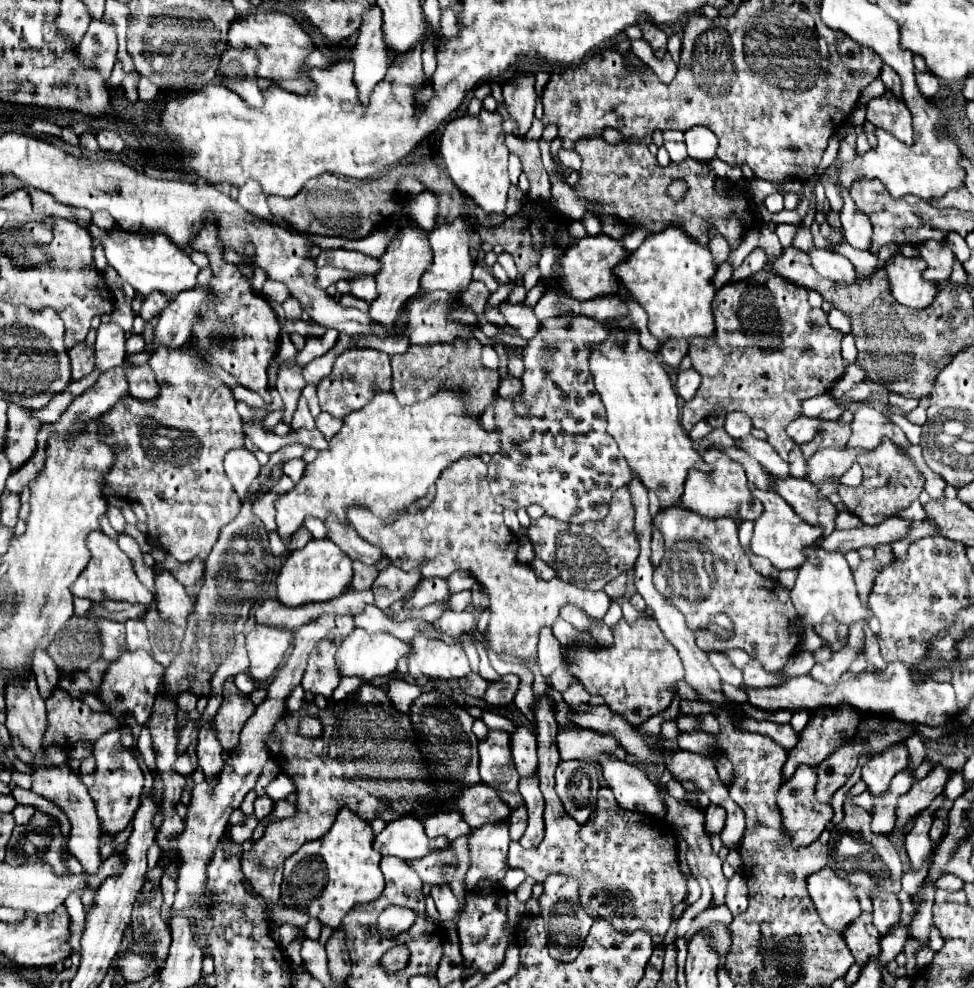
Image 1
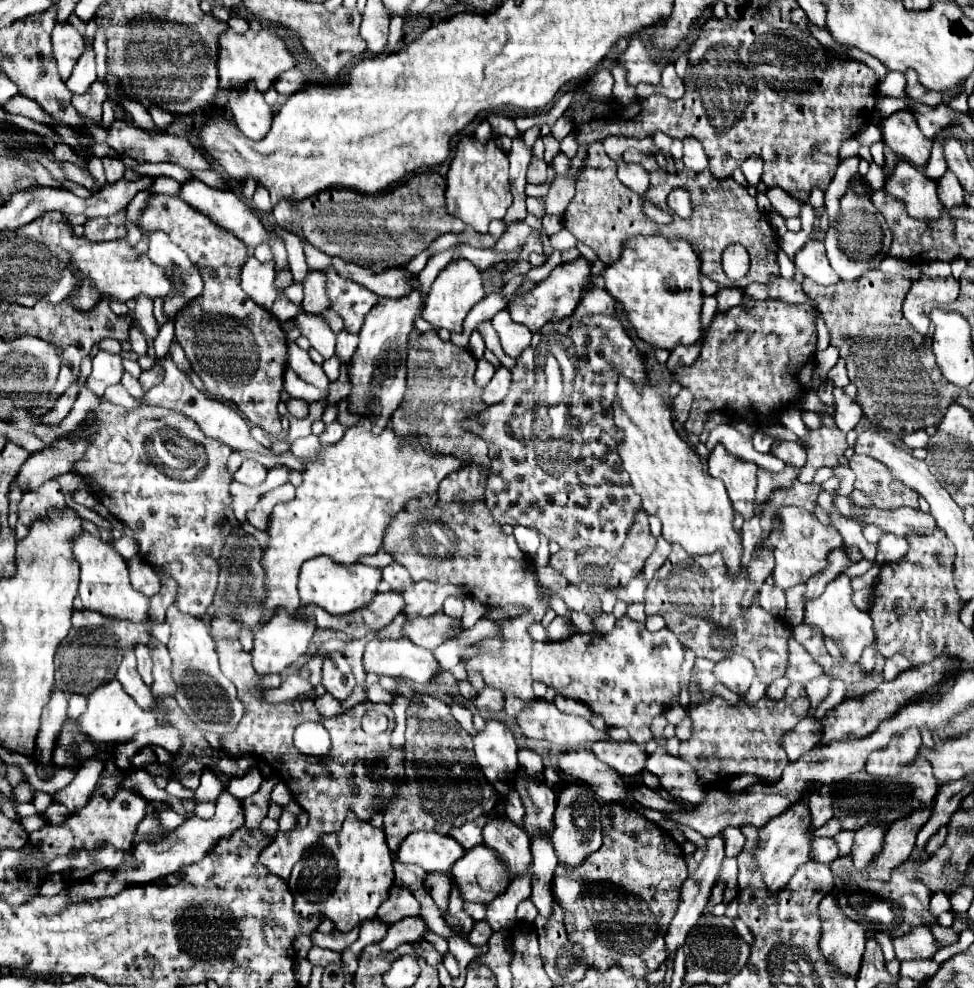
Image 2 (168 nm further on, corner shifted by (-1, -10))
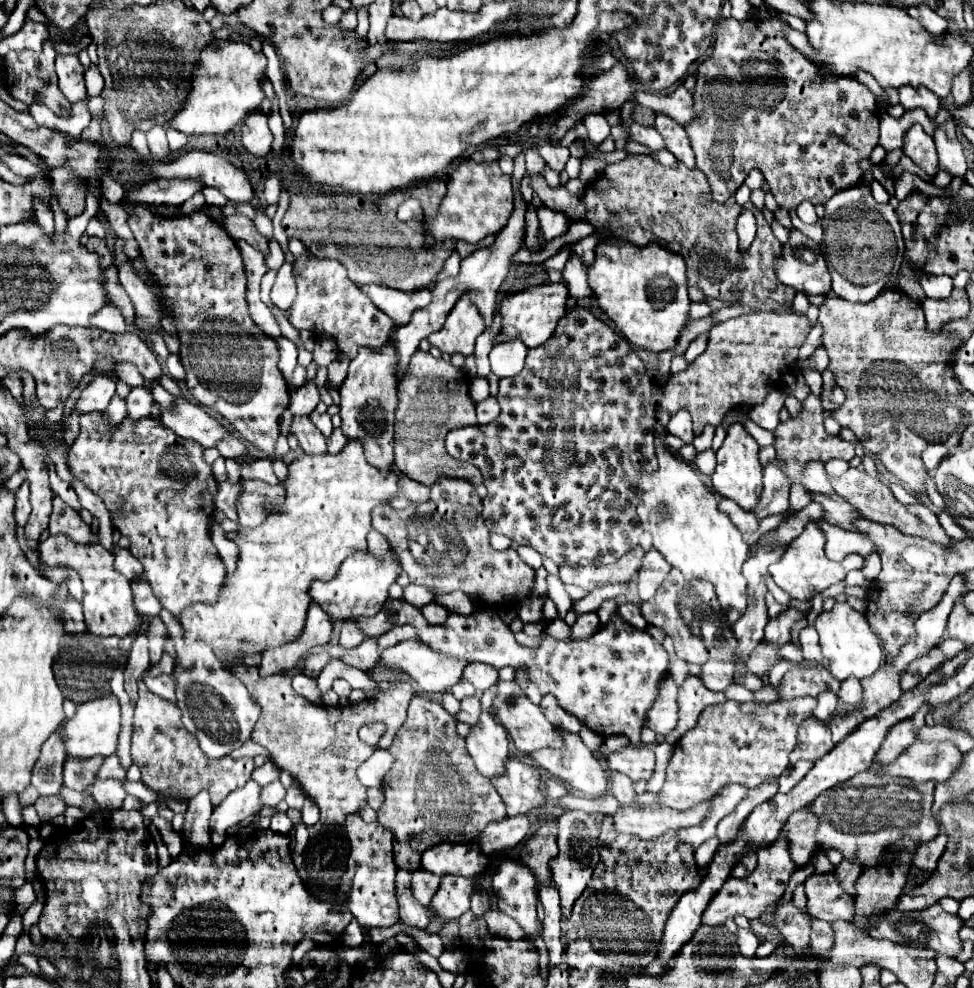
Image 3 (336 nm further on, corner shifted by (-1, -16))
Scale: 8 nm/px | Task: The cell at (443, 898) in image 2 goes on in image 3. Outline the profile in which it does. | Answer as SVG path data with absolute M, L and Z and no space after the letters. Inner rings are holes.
M415 870L413 872L413 880L411 880L411 890L413 890L413 896L425 906L431 910L429 902L433 898L433 894L437 892L439 888L439 876L435 876L433 872L423 872L423 870Z

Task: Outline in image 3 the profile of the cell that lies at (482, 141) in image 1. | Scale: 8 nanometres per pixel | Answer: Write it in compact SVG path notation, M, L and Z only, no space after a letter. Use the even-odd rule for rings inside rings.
M461 164L447 182L447 194L441 200L439 212L433 220L425 222L425 244L441 242L445 238L465 240L477 244L489 234L497 234L509 220L513 212L513 192L511 192L511 176L507 174L483 174L473 176L473 170L467 164Z

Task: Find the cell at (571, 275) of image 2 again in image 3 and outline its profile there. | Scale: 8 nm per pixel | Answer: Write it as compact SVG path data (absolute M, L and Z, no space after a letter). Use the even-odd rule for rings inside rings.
M547 282L547 284L533 286L533 288L527 288L527 290L521 290L503 298L499 304L499 312L503 316L503 328L497 334L495 342L519 338L529 348L543 344L553 334L557 322L565 316L567 300L569 300L569 290L563 282L557 282L557 284Z

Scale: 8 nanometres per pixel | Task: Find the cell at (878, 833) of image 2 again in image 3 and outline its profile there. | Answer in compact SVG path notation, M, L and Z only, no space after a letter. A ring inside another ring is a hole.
M843 860L843 862L835 868L837 880L839 880L841 886L845 888L845 892L851 894L851 896L855 896L855 882L857 882L861 870L863 870L863 866L861 866L859 862L855 862L855 860Z

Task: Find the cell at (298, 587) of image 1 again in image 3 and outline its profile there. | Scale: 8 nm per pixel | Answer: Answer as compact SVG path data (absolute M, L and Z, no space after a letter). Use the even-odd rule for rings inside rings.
M355 554L343 562L343 568L339 570L339 576L335 580L331 582L313 580L309 586L309 596L335 620L375 616L383 608L387 600L387 590L395 582L397 574L399 574L399 564L391 558L381 562L371 554Z

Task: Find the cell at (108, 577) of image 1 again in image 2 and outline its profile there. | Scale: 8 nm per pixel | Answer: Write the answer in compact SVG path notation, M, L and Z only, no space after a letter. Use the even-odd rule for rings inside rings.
M87 532L79 534L73 542L75 560L81 566L81 584L79 584L79 598L85 608L97 610L107 618L115 620L129 620L129 622L143 622L149 612L149 598L137 592L129 582L127 562L101 538L91 536Z

